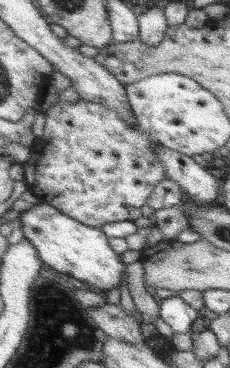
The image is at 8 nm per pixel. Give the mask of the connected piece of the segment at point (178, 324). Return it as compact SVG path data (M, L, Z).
M179 295L160 300L160 319L171 326L173 332L191 332L198 310L189 306Z

